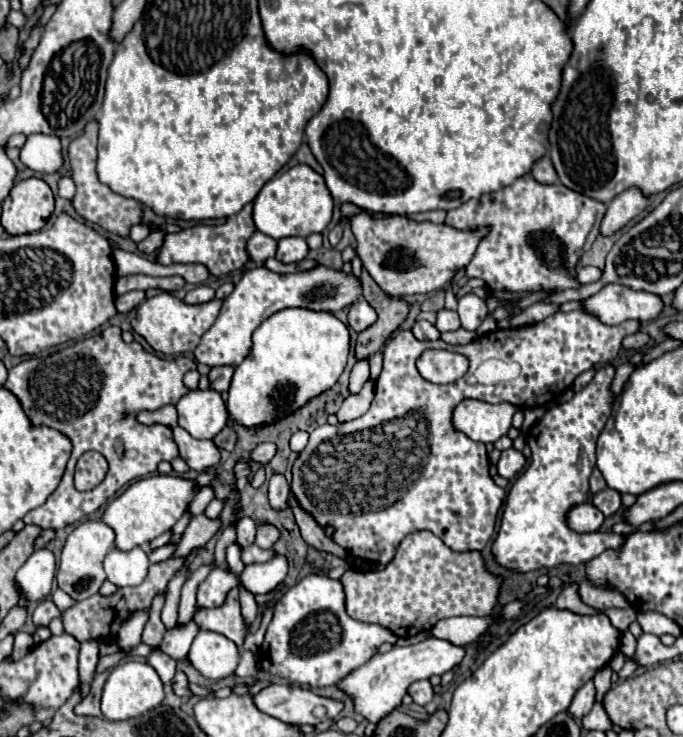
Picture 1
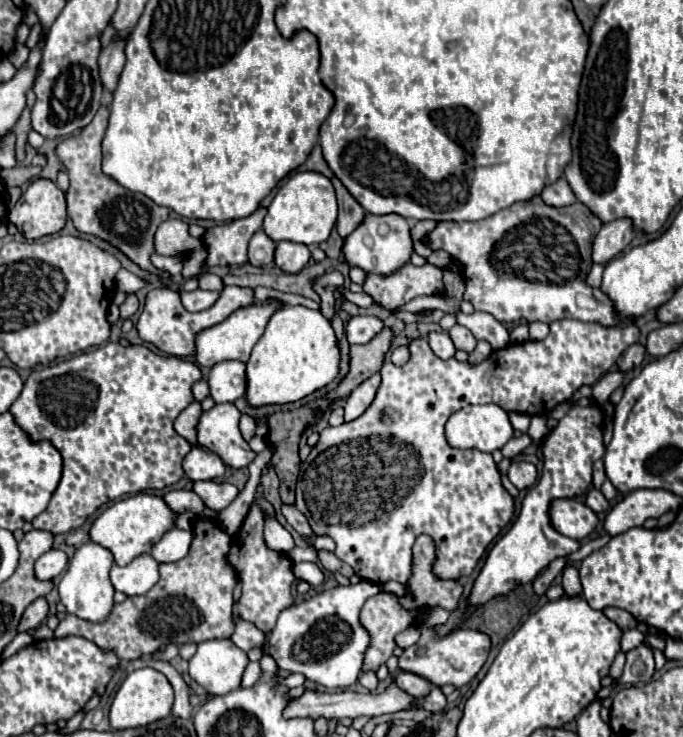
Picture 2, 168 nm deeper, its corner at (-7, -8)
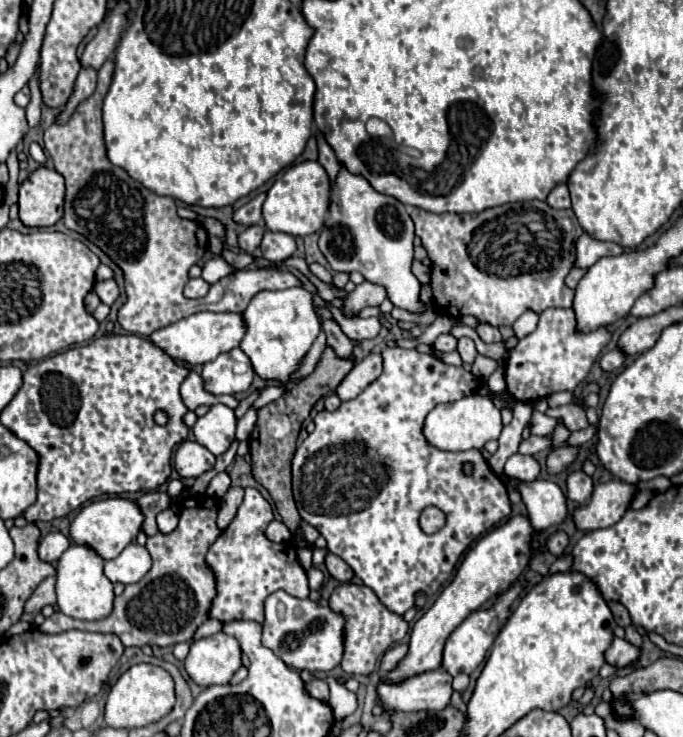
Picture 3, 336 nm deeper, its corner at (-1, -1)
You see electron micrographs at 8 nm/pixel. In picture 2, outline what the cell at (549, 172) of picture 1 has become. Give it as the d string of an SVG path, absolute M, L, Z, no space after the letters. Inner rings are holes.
M563 177L559 181L555 181L553 185L547 185L547 189L543 189L541 197L551 207L567 207L577 201L571 187L567 185L567 181Z

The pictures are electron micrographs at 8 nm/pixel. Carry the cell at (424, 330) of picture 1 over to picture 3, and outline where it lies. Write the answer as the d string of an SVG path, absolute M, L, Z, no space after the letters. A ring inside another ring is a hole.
M441 334L441 336L437 336L437 340L433 342L433 346L437 350L441 350L441 352L451 352L451 350L457 348L457 340L451 334Z

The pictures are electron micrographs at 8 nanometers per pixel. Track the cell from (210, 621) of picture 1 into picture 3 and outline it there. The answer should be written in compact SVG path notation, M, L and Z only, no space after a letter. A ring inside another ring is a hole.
M207 494L191 496L179 506L179 526L171 534L157 534L147 538L147 550L153 558L153 568L135 584L127 584L121 596L115 596L111 616L95 622L71 618L59 610L51 614L41 626L41 632L59 634L67 630L87 630L117 634L123 646L173 646L177 642L191 642L195 630L209 618L209 606L217 596L217 580L205 562L209 546L217 540L219 500Z

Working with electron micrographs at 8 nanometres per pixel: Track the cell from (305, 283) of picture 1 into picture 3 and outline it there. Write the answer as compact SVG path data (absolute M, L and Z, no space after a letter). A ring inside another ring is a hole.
M199 312L191 314L189 318L183 318L167 328L155 330L151 334L151 342L165 350L171 358L183 360L187 364L205 364L215 360L221 352L229 352L241 344L241 338L245 336L245 320L243 314L233 314L233 312Z

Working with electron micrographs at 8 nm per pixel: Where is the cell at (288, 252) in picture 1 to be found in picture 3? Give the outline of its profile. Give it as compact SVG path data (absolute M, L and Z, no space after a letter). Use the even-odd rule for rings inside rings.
M267 230L263 236L263 242L261 242L261 250L263 250L263 258L267 258L271 262L281 262L281 260L287 260L289 256L293 256L293 252L297 250L297 242L289 234Z

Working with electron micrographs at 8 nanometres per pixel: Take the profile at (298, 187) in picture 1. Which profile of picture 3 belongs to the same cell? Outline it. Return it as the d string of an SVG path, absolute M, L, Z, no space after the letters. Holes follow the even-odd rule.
M307 160L289 166L267 192L267 200L263 204L263 220L267 230L285 232L291 236L307 236L317 232L323 226L325 214L329 210L329 190L329 176L319 162Z

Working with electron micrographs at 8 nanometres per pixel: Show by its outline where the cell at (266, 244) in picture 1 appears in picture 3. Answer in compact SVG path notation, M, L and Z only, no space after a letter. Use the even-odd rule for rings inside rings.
M259 224L249 226L249 228L239 236L239 248L241 248L243 252L247 252L247 254L253 254L253 250L259 248L259 244L261 244L263 234L265 234L265 228L263 228L263 226L259 226Z

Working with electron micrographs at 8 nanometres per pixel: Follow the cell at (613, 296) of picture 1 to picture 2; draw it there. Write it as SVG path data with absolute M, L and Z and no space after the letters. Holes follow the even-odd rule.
M531 197L527 201L519 201L515 205L511 205L511 209L505 209L505 211L499 211L487 219L481 219L481 221L465 221L465 223L455 223L455 221L445 221L445 223L437 223L437 227L433 231L429 231L421 241L431 247L433 251L437 249L443 249L451 255L451 259L455 259L461 267L461 273L467 275L463 277L465 281L465 293L463 293L463 299L469 301L475 311L485 311L485 313L491 313L497 321L501 323L519 323L519 321L543 321L543 323L553 323L557 319L579 319L579 321L599 321L601 325L625 325L625 323L631 323L629 319L625 321L619 321L615 317L615 309L609 301L609 297L601 291L601 289L593 289L589 287L587 283L581 283L581 277L587 277L587 255L591 255L591 229L587 225L589 221L589 209L583 205L583 203L575 203L575 205L569 205L567 209L555 209L555 207L549 207L541 201L541 197Z

